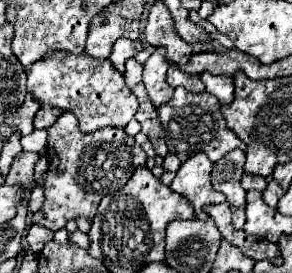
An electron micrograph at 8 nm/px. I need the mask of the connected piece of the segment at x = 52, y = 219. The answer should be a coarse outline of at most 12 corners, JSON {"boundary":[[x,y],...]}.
{"boundary":[[47,129],[45,201],[33,223],[93,219],[147,153],[123,129]]}

